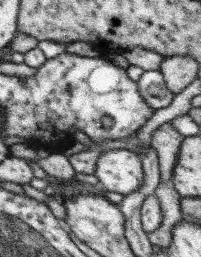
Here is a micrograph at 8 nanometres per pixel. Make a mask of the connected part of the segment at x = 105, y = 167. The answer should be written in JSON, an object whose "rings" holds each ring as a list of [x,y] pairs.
{"rings":[[[128,149],[102,152],[96,159],[93,173],[104,190],[123,196],[134,192],[144,182],[141,159]]]}

